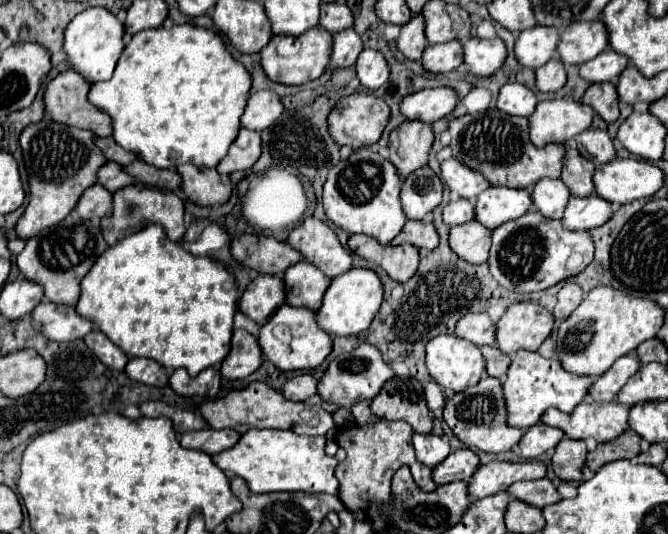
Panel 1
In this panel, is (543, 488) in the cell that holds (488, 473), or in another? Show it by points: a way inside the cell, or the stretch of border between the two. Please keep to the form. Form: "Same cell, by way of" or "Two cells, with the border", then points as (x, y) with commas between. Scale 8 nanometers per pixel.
Two cells, with the border (507, 491), (507, 488), (509, 488), (509, 486), (511, 486), (511, 484), (514, 484), (515, 482), (521, 480), (538, 480), (539, 478), (546, 477)

